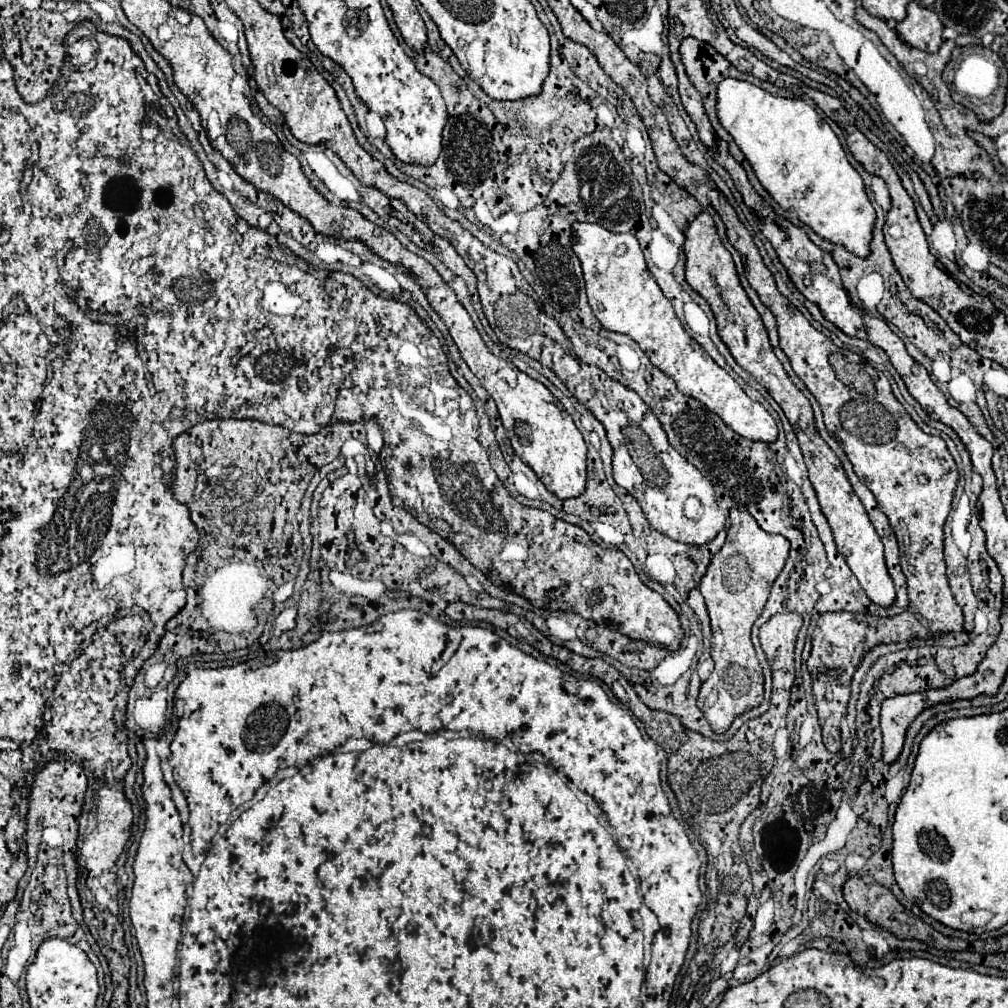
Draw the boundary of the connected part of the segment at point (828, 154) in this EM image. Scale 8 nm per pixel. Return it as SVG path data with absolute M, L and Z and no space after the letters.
M723 79L717 91L717 117L751 163L759 183L783 209L793 207L799 219L823 239L843 245L857 257L869 257L875 209L839 137L811 105L775 97L747 81Z

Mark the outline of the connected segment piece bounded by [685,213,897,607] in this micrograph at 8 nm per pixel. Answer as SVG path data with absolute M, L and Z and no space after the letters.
M707 213L699 215L699 219L695 219L695 223L691 223L691 227L687 227L687 231L685 231L685 255L687 255L687 269L685 269L687 283L701 297L705 297L709 301L709 305L715 313L715 319L717 319L719 337L729 347L733 359L769 391L769 395L785 411L789 423L793 423L793 431L799 439L801 451L805 455L807 469L809 469L809 479L817 491L823 515L827 517L827 521L833 529L839 553L845 557L847 565L851 567L851 571L859 579L867 597L877 607L891 607L895 603L897 595L895 595L895 585L887 573L881 537L877 535L875 527L871 525L863 503L855 495L855 491L853 491L853 487L851 487L851 483L849 483L849 479L841 467L841 461L829 449L829 445L823 441L823 437L817 433L809 399L793 385L793 381L785 373L781 361L775 357L775 353L769 345L767 329L761 321L761 315L757 313L757 309L749 301L745 289L741 287L737 271L735 271L733 257L723 247L721 239L717 235L717 227Z

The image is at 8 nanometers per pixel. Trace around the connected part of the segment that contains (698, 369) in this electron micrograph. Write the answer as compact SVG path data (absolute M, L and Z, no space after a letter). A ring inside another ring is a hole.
M575 223L571 243L583 267L589 305L605 329L629 335L639 343L651 363L675 381L683 395L701 401L741 437L763 443L777 441L777 425L767 409L749 399L741 385L683 329L673 305L647 269L639 241L631 233L611 233L597 223ZM621 245L627 247L627 251L619 251Z

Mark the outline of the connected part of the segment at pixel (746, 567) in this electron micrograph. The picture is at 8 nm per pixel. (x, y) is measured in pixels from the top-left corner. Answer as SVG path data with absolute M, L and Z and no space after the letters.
M731 509L729 521L725 545L713 555L711 567L701 581L713 629L711 657L715 668L701 685L697 705L715 733L725 733L737 715L759 707L763 701L763 673L749 635L789 555L789 541L783 535L763 531L751 513Z

